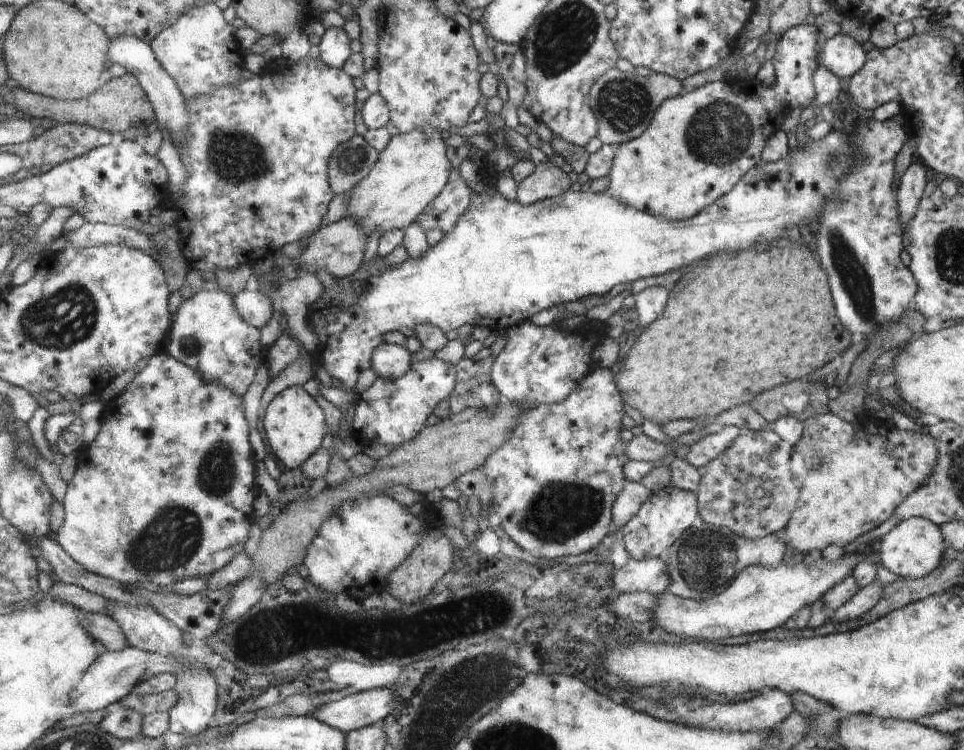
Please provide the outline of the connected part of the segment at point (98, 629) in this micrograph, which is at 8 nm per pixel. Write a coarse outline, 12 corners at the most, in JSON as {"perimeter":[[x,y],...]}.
{"perimeter":[[87,612],[85,627],[107,651],[130,642],[111,615]]}

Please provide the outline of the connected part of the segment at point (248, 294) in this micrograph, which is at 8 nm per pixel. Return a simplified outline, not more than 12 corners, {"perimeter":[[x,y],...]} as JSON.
{"perimeter":[[244,289],[235,297],[242,318],[259,329],[272,316],[272,298]]}

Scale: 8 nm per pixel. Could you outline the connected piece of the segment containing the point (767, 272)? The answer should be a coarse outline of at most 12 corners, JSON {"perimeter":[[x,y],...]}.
{"perimeter":[[782,236],[694,261],[631,338],[626,404],[716,417],[850,346]]}

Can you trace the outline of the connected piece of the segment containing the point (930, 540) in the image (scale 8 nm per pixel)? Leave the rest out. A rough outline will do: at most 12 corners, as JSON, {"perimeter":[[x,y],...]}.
{"perimeter":[[929,519],[896,524],[876,548],[900,579],[932,573],[945,536]]}

